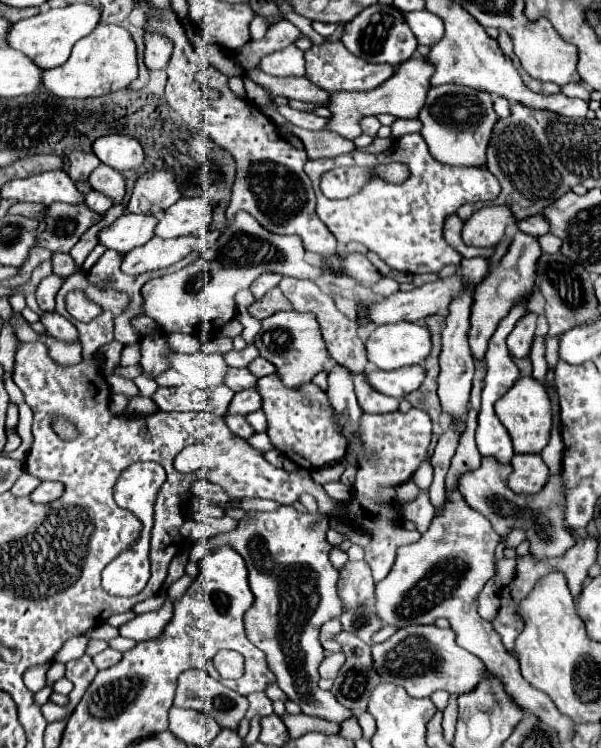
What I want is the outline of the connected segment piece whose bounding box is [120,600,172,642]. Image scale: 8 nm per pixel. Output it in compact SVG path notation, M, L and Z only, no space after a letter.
M166 600L160 610L148 612L148 614L140 614L134 620L126 622L124 626L120 626L120 634L124 638L132 638L136 642L152 640L164 630L164 626L170 622L170 618L172 618L172 602Z

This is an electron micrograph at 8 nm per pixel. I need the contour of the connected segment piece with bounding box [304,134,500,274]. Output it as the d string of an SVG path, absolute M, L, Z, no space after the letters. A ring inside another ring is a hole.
M406 134L394 142L394 146L382 154L366 154L362 150L354 150L336 158L310 160L304 166L304 172L312 180L316 192L316 212L320 220L334 234L338 244L360 242L368 250L376 252L390 268L402 270L408 274L426 274L440 272L444 266L454 264L460 266L462 256L444 240L442 224L448 214L454 214L462 204L472 202L472 198L496 198L500 194L498 180L490 174L490 170L476 168L454 168L436 162L424 138L420 134ZM388 162L404 162L410 168L410 178L402 184L386 184L380 180L370 182L360 190L360 194L350 196L346 200L330 200L320 188L320 176L336 166L374 166Z

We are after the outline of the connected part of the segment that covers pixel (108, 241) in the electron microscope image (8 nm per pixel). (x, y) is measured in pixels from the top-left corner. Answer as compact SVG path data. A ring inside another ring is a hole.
M122 214L114 224L98 232L98 244L120 254L130 252L132 248L146 244L154 236L154 226L158 218L146 214Z

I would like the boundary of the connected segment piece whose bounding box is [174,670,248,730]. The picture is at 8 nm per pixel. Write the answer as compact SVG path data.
M188 670L178 678L174 704L210 714L222 728L236 730L248 710L248 700L226 688L204 670Z

